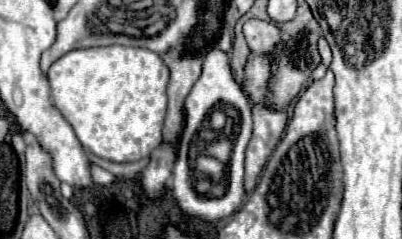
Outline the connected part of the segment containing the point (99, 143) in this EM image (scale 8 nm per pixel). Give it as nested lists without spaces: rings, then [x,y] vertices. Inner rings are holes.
[[[123,45],[77,49],[57,59],[49,67],[47,75],[55,107],[73,127],[79,143],[97,157],[115,163],[133,163],[143,157],[149,157],[149,153],[163,141],[161,129],[167,113],[169,71],[157,53],[141,47]]]

